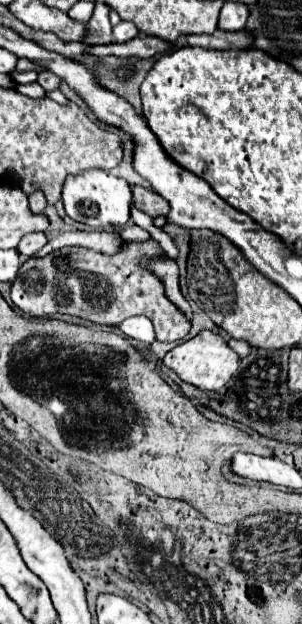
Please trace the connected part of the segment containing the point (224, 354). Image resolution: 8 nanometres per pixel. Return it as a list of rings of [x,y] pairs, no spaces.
[[[203,330],[199,332],[195,338],[183,342],[181,346],[173,348],[171,352],[167,352],[165,356],[165,366],[171,368],[183,382],[197,386],[199,390],[207,390],[207,392],[215,392],[219,388],[223,388],[231,376],[235,374],[237,366],[239,366],[239,356],[227,346],[227,342],[211,330]]]

